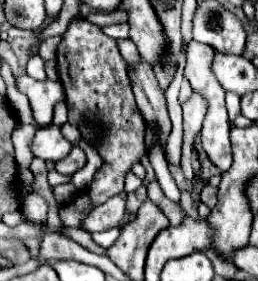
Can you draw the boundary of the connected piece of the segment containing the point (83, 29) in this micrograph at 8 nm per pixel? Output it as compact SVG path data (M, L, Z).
M76 17L70 21L58 51L56 51L60 81L66 91L66 99L74 105L74 113L68 121L78 125L82 119L104 125L104 137L98 145L98 153L104 159L102 169L96 173L88 197L94 207L106 203L112 195L124 189L124 177L134 163L146 153L144 149L144 119L136 109L132 83L128 79L128 65L118 51L116 39L102 33L102 29L88 19Z

